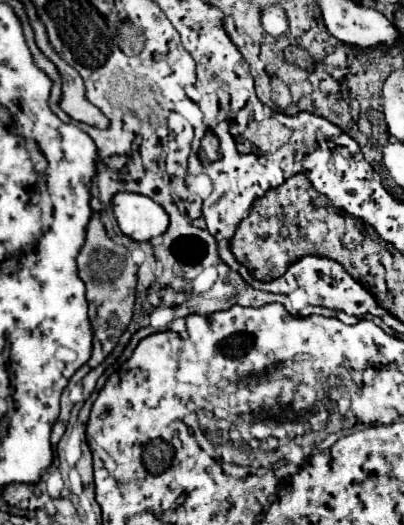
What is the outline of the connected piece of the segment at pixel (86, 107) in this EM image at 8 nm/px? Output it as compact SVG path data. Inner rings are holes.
M37 32L35 34L35 40L37 40L37 46L39 50L57 66L59 74L61 74L61 110L71 118L71 120L77 120L77 122L83 122L83 124L89 124L89 126L95 126L95 128L105 128L107 126L107 118L103 116L103 112L93 106L87 98L85 98L85 92L83 92L83 80L81 76L75 72L75 68L71 68L67 62L63 62L55 50L51 48L45 32Z

